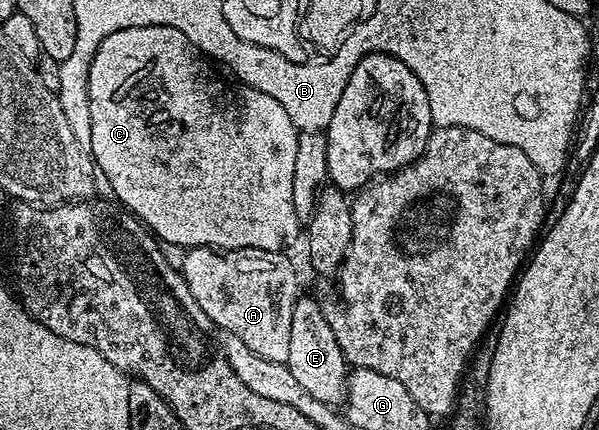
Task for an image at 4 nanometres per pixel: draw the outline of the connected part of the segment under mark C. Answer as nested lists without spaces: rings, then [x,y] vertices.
[[[144,26],[144,27],[143,27],[143,28],[123,28],[123,29],[122,29],[122,30],[116,30],[116,31],[115,31],[115,32],[111,32],[111,36],[107,36],[107,40],[103,40],[103,44],[99,44],[99,48],[98,48],[98,49],[97,49],[97,51],[96,51],[96,52],[95,52],[95,56],[94,56],[94,57],[93,57],[93,59],[92,59],[92,60],[91,60],[91,64],[90,64],[90,65],[89,65],[89,87],[88,87],[88,88],[87,88],[87,96],[88,96],[88,97],[89,97],[89,104],[90,104],[90,106],[91,106],[91,144],[90,144],[90,145],[89,145],[89,146],[88,146],[88,147],[87,147],[87,150],[88,150],[88,153],[93,153],[93,158],[94,158],[94,160],[95,160],[95,161],[97,161],[97,166],[98,166],[98,167],[97,167],[97,166],[96,166],[96,169],[97,169],[97,170],[98,170],[98,171],[99,171],[99,174],[100,174],[100,170],[99,170],[99,169],[101,169],[101,174],[102,174],[102,176],[103,176],[103,177],[105,177],[105,178],[106,178],[106,180],[107,180],[107,181],[109,181],[109,186],[110,186],[110,188],[111,188],[111,189],[113,189],[113,194],[114,194],[114,195],[113,195],[113,194],[112,194],[112,197],[113,197],[113,198],[114,198],[114,199],[116,199],[116,201],[117,201],[117,202],[118,202],[118,203],[120,203],[120,205],[121,205],[121,206],[122,206],[122,207],[124,207],[124,209],[126,209],[126,210],[128,210],[128,211],[129,211],[129,213],[131,213],[131,214],[134,214],[134,216],[135,216],[135,217],[137,217],[137,218],[140,218],[140,219],[141,219],[141,221],[142,221],[142,222],[144,222],[144,223],[145,223],[145,225],[146,225],[146,227],[148,227],[148,229],[149,229],[149,230],[150,230],[150,231],[152,231],[152,233],[153,233],[153,234],[154,234],[154,235],[156,235],[156,237],[157,237],[157,238],[158,238],[158,239],[160,239],[160,241],[161,241],[161,242],[162,242],[162,243],[165,243],[165,242],[170,242],[170,244],[171,244],[171,245],[173,245],[173,246],[181,246],[181,247],[180,247],[180,248],[188,248],[188,247],[191,247],[191,246],[211,246],[211,247],[213,247],[213,249],[214,249],[214,250],[238,250],[238,249],[239,249],[239,248],[259,248],[259,249],[260,249],[260,250],[279,250],[279,251],[284,251],[284,250],[285,250],[285,249],[286,249],[286,248],[289,248],[289,247],[285,247],[285,246],[289,246],[289,245],[291,245],[291,244],[292,244],[292,242],[293,242],[293,241],[295,241],[295,240],[296,240],[296,238],[297,238],[297,227],[299,227],[299,221],[298,221],[298,219],[297,219],[297,216],[296,216],[296,212],[295,212],[295,207],[294,207],[294,201],[293,201],[293,200],[292,200],[292,180],[293,180],[293,179],[294,179],[294,171],[295,171],[295,158],[296,158],[296,148],[297,148],[297,140],[298,140],[298,135],[299,135],[299,131],[298,131],[298,128],[297,128],[297,127],[296,127],[296,126],[295,126],[295,124],[293,124],[293,123],[292,123],[292,122],[291,122],[291,119],[290,119],[290,117],[289,117],[289,116],[287,116],[287,113],[286,113],[286,109],[284,109],[284,108],[283,108],[283,107],[282,107],[282,105],[280,105],[280,104],[279,104],[279,103],[278,103],[278,101],[276,101],[276,100],[275,100],[275,99],[274,99],[274,97],[272,97],[272,96],[267,96],[267,93],[265,93],[265,92],[261,92],[261,91],[257,91],[257,90],[256,90],[256,89],[255,89],[255,88],[253,88],[253,87],[249,87],[249,86],[247,86],[247,85],[244,85],[244,84],[237,84],[237,85],[235,85],[235,86],[236,86],[236,87],[235,87],[235,88],[234,88],[234,90],[232,90],[232,88],[231,88],[231,87],[229,87],[229,86],[224,86],[224,84],[223,84],[223,83],[221,83],[221,82],[220,82],[220,80],[219,80],[219,79],[217,79],[217,78],[216,78],[216,76],[215,76],[215,75],[213,75],[213,70],[212,70],[212,68],[211,68],[211,67],[209,67],[209,66],[208,66],[208,65],[209,65],[209,66],[211,66],[211,67],[213,67],[213,66],[212,66],[212,65],[210,65],[210,63],[209,63],[209,62],[208,62],[208,61],[206,61],[206,59],[205,59],[205,58],[204,58],[204,57],[203,57],[203,55],[202,55],[202,53],[201,53],[201,51],[200,51],[200,50],[198,50],[198,49],[197,49],[197,47],[196,47],[196,46],[193,46],[193,45],[192,45],[192,44],[191,44],[191,40],[187,40],[187,36],[183,36],[183,32],[179,32],[179,31],[178,31],[178,30],[176,30],[176,29],[175,29],[175,28],[171,28],[171,27],[170,27],[170,26]]]

